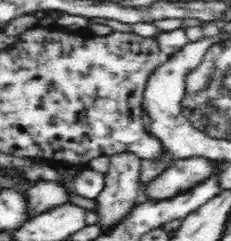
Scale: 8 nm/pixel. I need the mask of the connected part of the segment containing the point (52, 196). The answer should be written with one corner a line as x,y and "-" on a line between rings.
38,181
27,191
27,199
31,202
32,216
36,216
52,207
70,202
70,188
54,181

